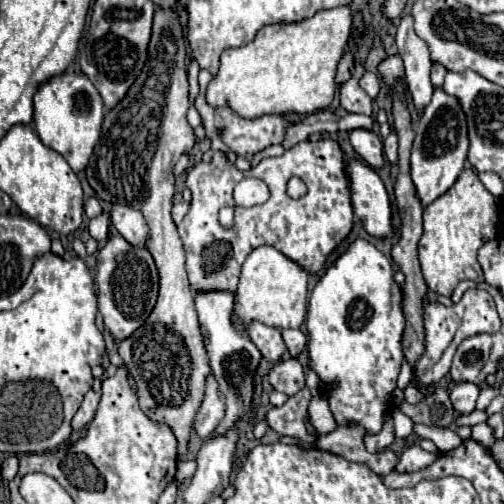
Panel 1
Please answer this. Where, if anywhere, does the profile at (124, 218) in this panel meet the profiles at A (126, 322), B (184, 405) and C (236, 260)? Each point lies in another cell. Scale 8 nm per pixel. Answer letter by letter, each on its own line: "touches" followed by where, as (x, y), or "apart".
A: touches (127, 241)
B: touches (138, 211)
C: apart

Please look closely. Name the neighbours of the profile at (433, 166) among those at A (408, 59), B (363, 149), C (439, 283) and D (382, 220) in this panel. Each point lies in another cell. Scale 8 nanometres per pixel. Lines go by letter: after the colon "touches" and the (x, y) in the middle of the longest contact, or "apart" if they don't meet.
A: touches (430, 100)
B: apart
C: touches (447, 189)
D: apart

